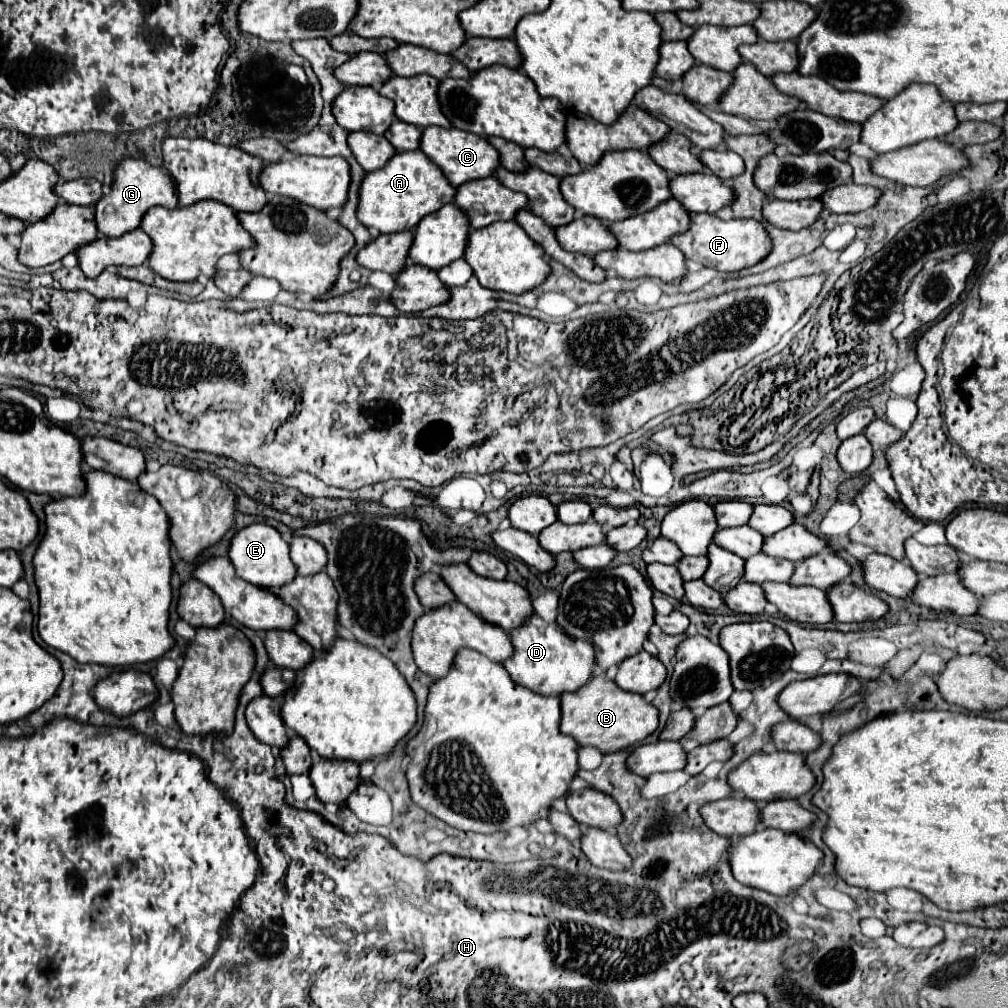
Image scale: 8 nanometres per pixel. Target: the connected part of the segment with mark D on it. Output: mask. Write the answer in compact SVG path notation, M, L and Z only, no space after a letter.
M533 613L523 627L517 627L509 635L515 653L503 663L503 667L517 685L523 685L539 695L559 697L563 693L579 691L593 677L593 669L597 665L593 645L565 635L557 623L545 623Z

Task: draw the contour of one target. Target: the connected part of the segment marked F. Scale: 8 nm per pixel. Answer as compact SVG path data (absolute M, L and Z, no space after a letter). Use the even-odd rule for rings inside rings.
M689 213L691 225L685 235L673 235L671 243L679 247L685 257L717 269L717 271L739 271L743 267L759 263L771 249L771 239L763 225L755 219L729 219L723 221L709 213Z

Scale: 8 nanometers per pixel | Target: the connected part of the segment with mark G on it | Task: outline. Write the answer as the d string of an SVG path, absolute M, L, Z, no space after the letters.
M125 157L113 169L111 193L103 195L95 203L97 231L103 233L105 237L121 237L123 233L137 229L145 211L155 205L161 205L167 209L177 207L177 191L173 187L173 177L169 175L169 171L165 171L165 167L153 167L143 159Z

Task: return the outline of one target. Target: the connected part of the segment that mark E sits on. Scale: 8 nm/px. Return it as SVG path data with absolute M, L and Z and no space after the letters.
M265 523L249 525L235 533L229 547L229 559L235 565L235 571L241 579L249 581L251 585L265 587L273 593L279 591L285 583L291 583L297 577L297 567L289 557L289 543L281 537L281 533Z

